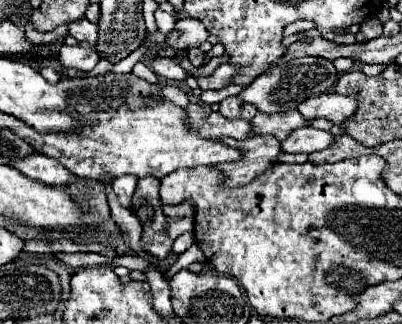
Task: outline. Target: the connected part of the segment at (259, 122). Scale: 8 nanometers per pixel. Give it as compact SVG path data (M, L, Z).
M257 112L257 116L251 120L251 128L255 134L269 134L275 136L277 140L285 140L291 130L307 126L309 122L297 112L279 112L279 114L265 114Z

